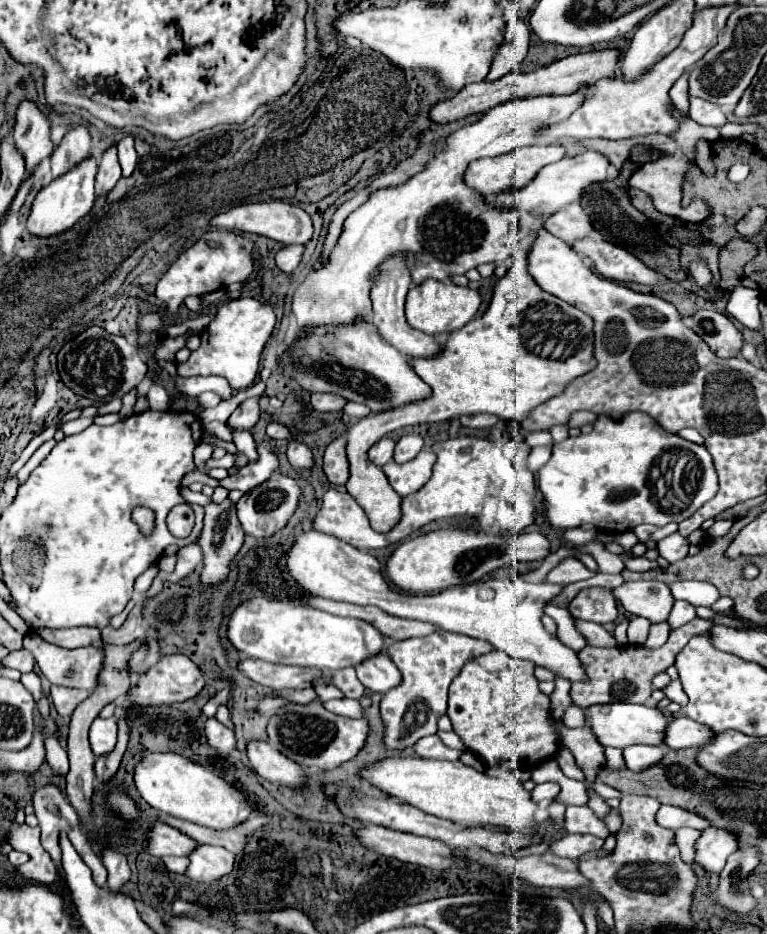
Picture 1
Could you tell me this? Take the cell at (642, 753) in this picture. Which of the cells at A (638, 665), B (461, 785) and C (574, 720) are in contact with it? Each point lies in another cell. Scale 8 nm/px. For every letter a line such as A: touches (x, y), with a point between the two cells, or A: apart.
A: apart
B: apart
C: apart

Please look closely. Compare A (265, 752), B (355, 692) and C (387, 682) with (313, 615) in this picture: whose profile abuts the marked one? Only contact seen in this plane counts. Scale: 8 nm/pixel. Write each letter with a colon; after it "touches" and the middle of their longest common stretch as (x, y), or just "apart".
A: apart
B: touches (342, 668)
C: touches (370, 656)

